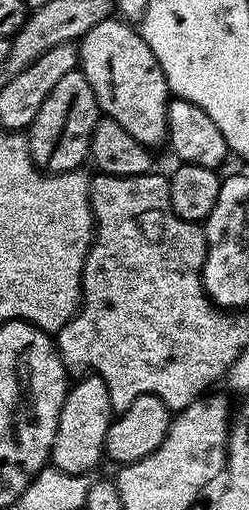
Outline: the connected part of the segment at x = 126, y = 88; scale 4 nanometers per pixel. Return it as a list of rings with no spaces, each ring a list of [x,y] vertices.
[[[114,16],[95,24],[91,32],[79,39],[79,69],[87,76],[95,92],[100,113],[123,124],[139,144],[150,148],[164,143],[167,138],[167,108],[171,91],[163,76],[159,60],[143,40],[140,29],[133,30],[128,21]]]

